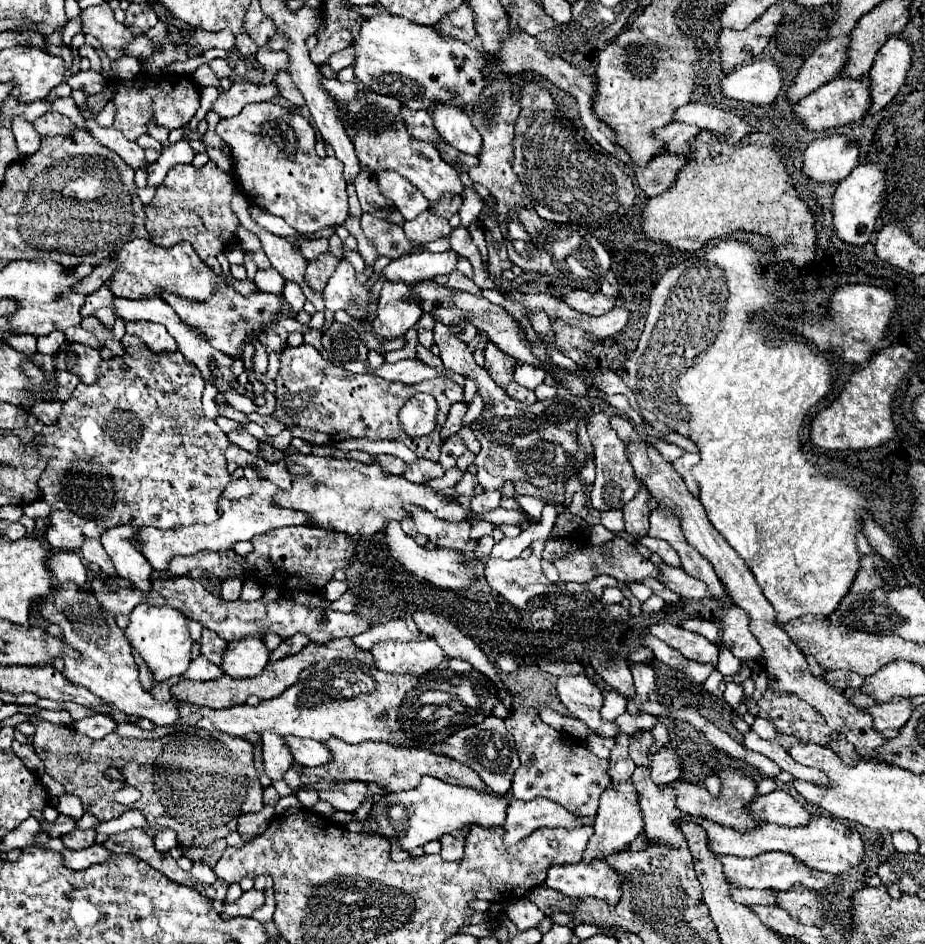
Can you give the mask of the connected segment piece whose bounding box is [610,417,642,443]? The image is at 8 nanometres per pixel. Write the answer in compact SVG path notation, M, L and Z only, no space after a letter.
M614 417L610 419L610 425L624 443L637 442L642 439L642 435L636 432L632 424L625 419Z

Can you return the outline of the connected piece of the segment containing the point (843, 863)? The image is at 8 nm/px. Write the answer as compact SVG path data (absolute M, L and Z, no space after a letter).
M683 817L675 821L675 827L681 827L683 823L697 823L705 829L707 833L707 845L713 853L725 853L725 855L737 855L737 857L751 857L767 851L783 851L799 861L803 861L807 867L841 875L849 867L857 865L863 859L863 841L855 829L851 829L845 823L833 821L829 817L811 817L807 825L797 825L797 827L779 827L773 823L757 823L749 831L737 831L733 827L725 827L713 821L707 821L703 817Z

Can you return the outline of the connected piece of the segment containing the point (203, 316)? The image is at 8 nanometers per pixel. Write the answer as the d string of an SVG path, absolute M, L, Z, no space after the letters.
M221 287L205 301L185 299L181 295L175 295L175 293L169 293L163 289L159 289L157 293L165 303L169 303L173 307L173 311L179 315L179 319L185 325L199 329L215 349L219 349L231 357L239 355L243 351L243 347L247 345L247 339L253 339L255 333L259 333L265 323L275 319L275 315L281 309L281 303L283 303L283 297L279 297L279 295L261 293L261 291L253 293L253 295L241 295L241 293L233 291L231 287Z

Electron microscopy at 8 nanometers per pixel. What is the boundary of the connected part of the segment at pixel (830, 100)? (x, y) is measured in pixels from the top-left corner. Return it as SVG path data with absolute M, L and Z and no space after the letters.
M835 77L833 81L821 85L817 91L813 91L805 99L801 99L793 107L793 113L807 127L807 131L819 133L819 131L827 131L827 129L863 119L863 115L869 107L869 101L871 99L869 99L869 79L867 77L859 77L859 79Z

